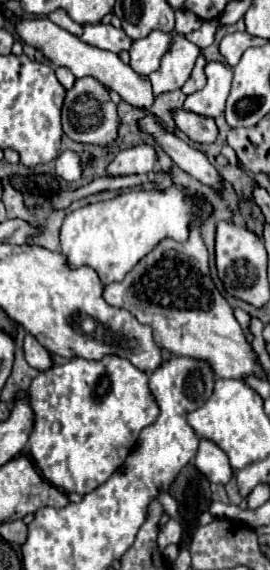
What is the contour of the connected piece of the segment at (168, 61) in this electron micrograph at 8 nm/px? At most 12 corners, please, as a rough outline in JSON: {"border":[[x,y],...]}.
{"border":[[176,35],[150,75],[154,95],[182,89],[200,49]]}

